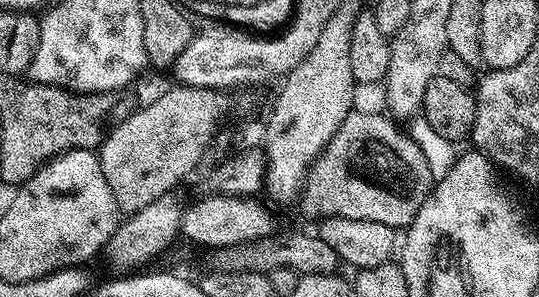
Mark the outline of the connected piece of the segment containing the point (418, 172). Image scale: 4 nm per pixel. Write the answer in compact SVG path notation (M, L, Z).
M353 112L346 116L346 120L342 120L342 124L338 128L338 132L334 132L331 140L324 145L324 151L316 157L312 165L308 167L308 176L304 179L304 189L300 191L298 199L298 207L308 218L316 218L315 220L323 220L326 218L349 218L350 220L374 220L381 222L393 228L407 228L414 220L414 216L424 206L425 200L432 192L434 185L434 177L432 178L432 166L428 163L428 158L424 155L424 150L412 138L407 138L394 123L391 117L383 118L380 114L359 114Z

